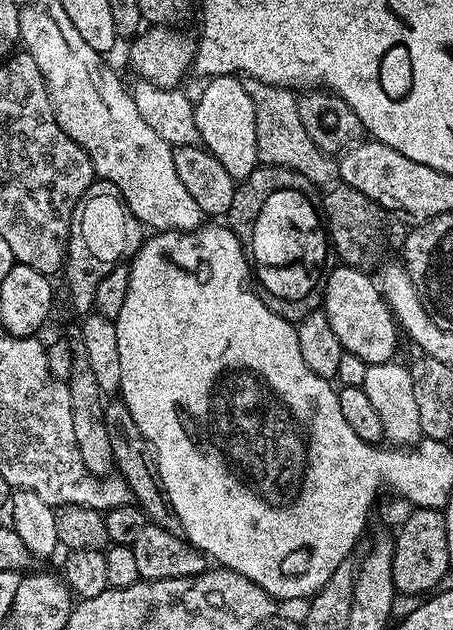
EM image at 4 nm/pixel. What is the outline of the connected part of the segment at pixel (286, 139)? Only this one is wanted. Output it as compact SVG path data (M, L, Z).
M249 77L244 80L247 96L251 97L255 107L255 138L258 142L258 157L266 167L286 167L311 181L319 189L329 189L341 178L339 162L334 156L323 153L311 137L307 137L307 129L303 129L303 121L299 121L298 96L288 87L276 87L258 79Z

